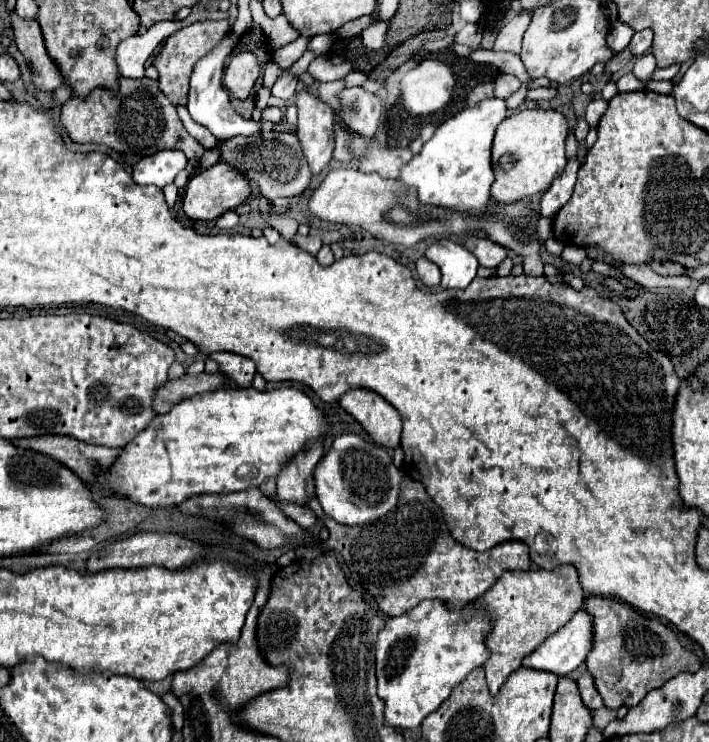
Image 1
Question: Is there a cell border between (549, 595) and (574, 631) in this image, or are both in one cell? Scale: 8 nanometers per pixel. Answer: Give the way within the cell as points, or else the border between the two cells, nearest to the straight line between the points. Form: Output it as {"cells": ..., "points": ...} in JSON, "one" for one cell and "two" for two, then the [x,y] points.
{"cells":"two","points":[[522,666],[523,660],[528,655],[531,655],[540,645],[543,645],[548,637],[557,634],[583,608]]}

